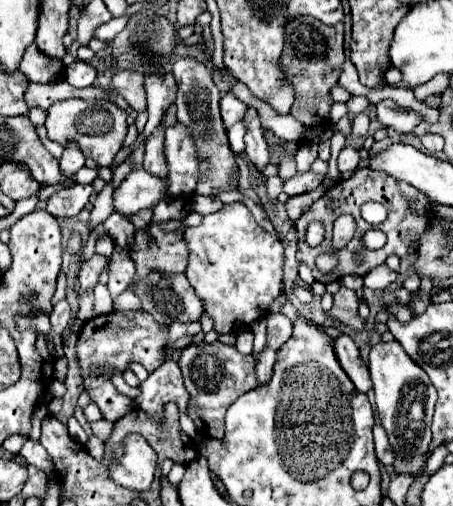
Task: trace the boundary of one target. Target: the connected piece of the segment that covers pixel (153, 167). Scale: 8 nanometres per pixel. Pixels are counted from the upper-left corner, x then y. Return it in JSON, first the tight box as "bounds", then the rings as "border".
{"bounds":[144,125,166,179],"border":[[[160,125],[146,141],[144,169],[154,177],[166,179],[166,161],[164,161],[164,127]]]}

